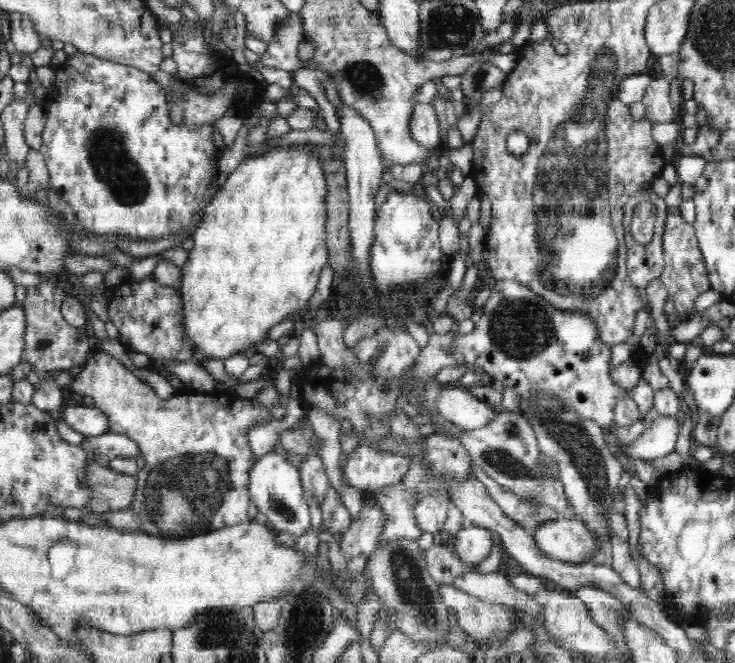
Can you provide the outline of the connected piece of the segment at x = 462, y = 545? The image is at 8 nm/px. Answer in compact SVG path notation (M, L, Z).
M466 524L453 540L456 555L466 563L476 564L486 560L492 552L492 534L486 527Z

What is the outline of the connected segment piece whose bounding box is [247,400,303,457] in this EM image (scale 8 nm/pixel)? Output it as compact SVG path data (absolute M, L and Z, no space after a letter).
M293 400L291 401L291 413L286 418L282 420L270 419L265 423L256 423L253 427L250 427L247 430L247 439L251 451L257 457L274 451L280 451L276 444L278 444L281 434L291 424L298 422L302 415L301 401Z

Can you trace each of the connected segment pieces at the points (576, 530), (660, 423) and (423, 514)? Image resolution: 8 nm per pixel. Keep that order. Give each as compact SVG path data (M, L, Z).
M575 517L540 524L533 533L536 545L546 556L569 563L590 562L598 552L598 536Z
M658 416L630 446L620 448L617 455L627 458L636 457L636 459L644 459L649 462L666 456L675 451L681 427L681 417Z
M432 492L432 494L424 496L414 508L417 527L424 533L438 532L443 528L451 507L452 501L443 492Z

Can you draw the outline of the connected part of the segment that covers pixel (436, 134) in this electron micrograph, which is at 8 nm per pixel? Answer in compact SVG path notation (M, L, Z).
M417 103L410 116L410 135L420 146L433 149L442 142L440 121L430 104Z

